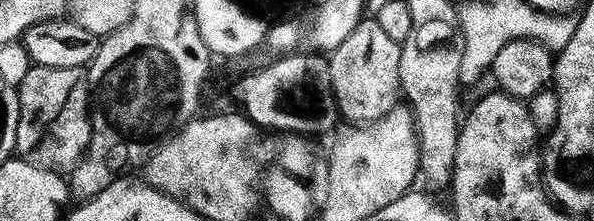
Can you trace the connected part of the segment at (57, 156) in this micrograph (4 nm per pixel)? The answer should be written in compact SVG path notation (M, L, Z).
M30 65L27 76L19 83L21 111L17 129L17 145L28 161L58 172L72 171L81 161L93 135L89 78L90 71L84 66L47 68Z

